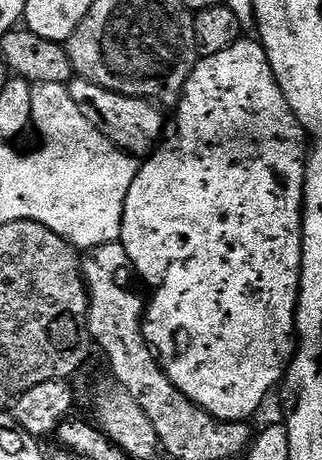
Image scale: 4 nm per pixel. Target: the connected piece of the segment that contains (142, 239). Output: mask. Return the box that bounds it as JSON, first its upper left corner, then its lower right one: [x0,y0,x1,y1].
[119,38,306,422]

